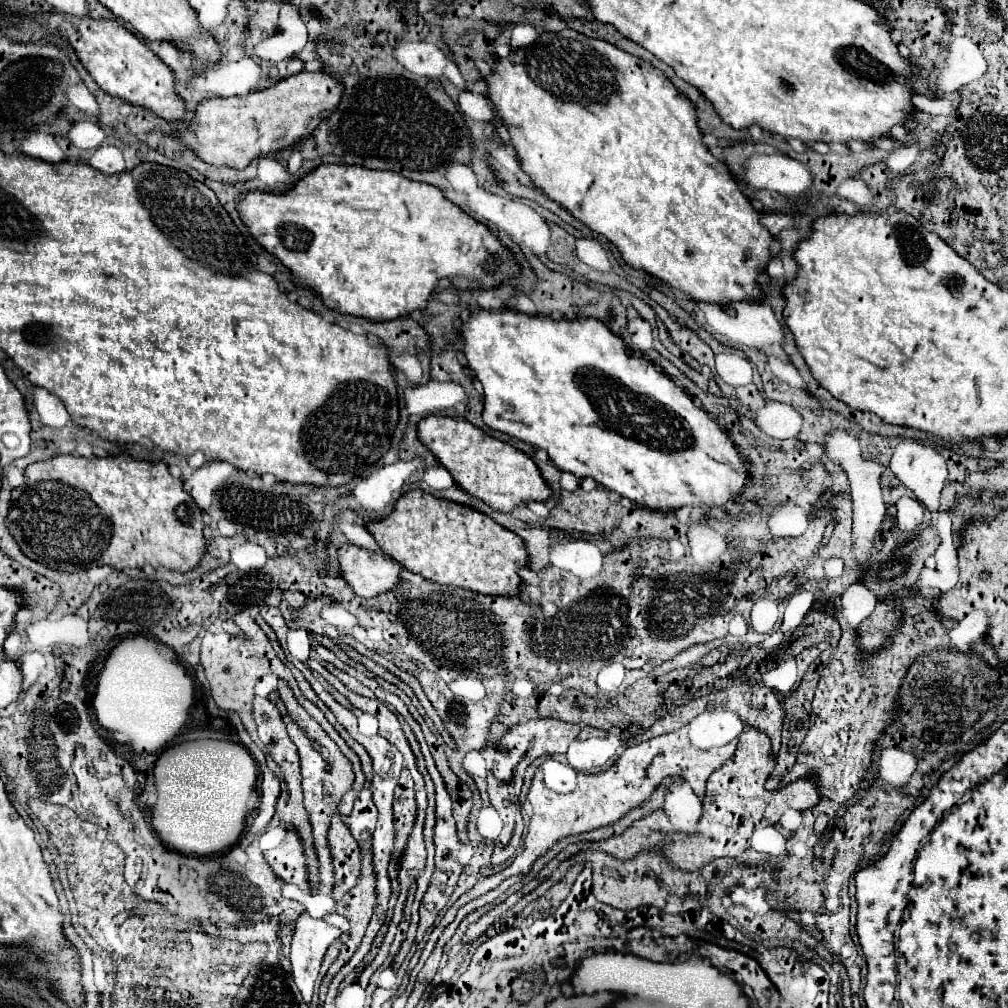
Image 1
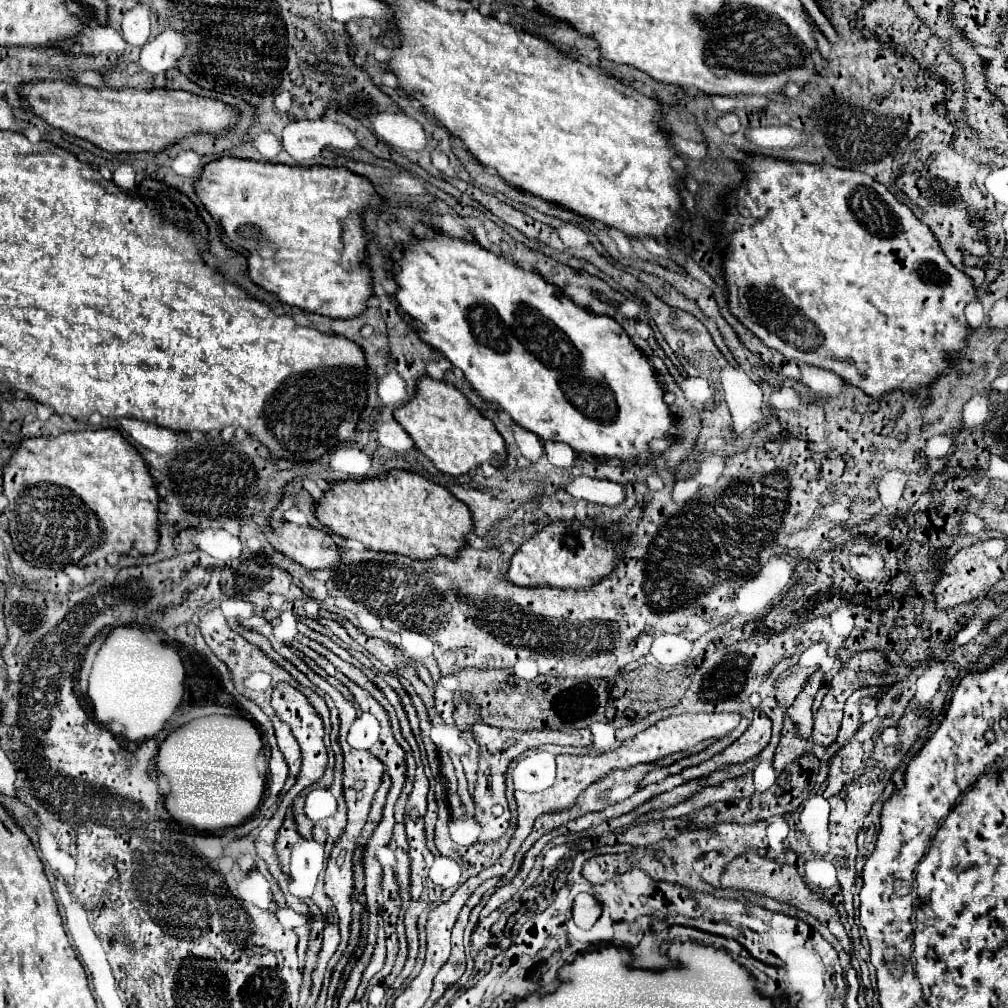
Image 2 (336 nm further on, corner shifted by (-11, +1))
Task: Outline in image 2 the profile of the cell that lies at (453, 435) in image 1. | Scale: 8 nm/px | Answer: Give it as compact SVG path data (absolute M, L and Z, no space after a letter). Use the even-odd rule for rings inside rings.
M432 377L420 379L416 397L408 405L396 407L394 419L444 475L466 475L476 471L482 463L490 463L500 469L508 459L506 443L496 431L494 423L482 417L482 413L470 405L470 401L456 387L446 385L444 381ZM460 425L466 425L466 429L460 429Z

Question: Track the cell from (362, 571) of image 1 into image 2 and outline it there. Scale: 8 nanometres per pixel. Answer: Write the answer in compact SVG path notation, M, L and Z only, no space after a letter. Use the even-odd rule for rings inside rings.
M282 523L280 527L268 531L268 541L276 547L276 551L306 569L332 567L342 555L342 549L336 547L330 533L294 523Z

